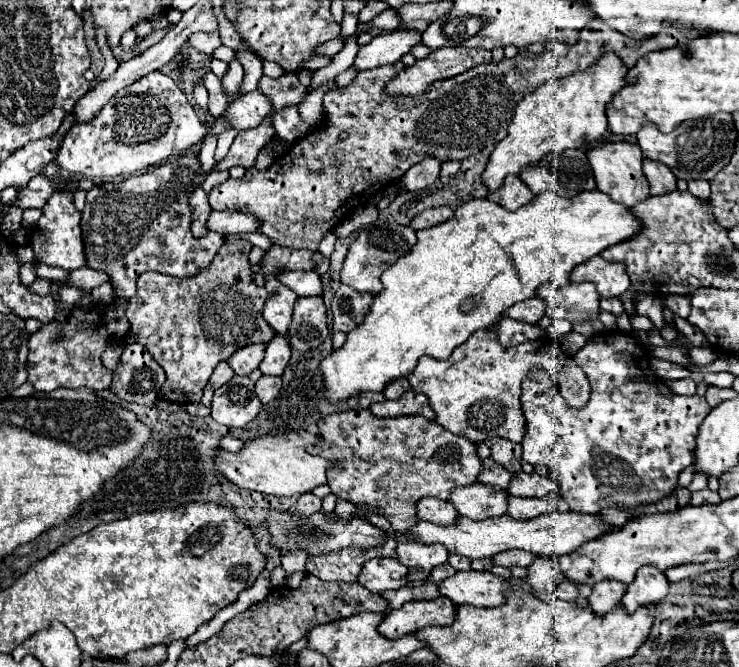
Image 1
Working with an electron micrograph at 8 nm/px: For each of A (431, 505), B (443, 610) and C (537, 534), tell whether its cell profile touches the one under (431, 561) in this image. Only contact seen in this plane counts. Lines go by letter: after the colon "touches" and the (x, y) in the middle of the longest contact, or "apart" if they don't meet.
A: apart
B: apart
C: touches (425, 543)

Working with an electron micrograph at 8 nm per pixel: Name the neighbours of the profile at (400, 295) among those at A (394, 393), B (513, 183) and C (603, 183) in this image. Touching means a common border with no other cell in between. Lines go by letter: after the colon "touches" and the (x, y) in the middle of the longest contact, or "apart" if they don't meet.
A: touches (392, 381)
B: touches (505, 207)
C: touches (612, 199)

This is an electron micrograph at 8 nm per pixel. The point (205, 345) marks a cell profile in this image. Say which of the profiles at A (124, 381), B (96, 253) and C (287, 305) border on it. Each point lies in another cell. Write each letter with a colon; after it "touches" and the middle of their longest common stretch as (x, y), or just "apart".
A: touches (156, 363)
B: touches (174, 275)
C: touches (262, 312)

